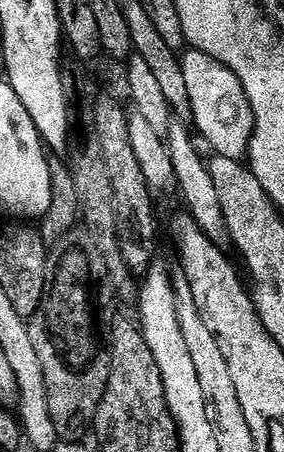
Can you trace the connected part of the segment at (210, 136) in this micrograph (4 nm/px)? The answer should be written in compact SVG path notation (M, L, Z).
M194 48L182 51L179 67L181 76L185 78L185 89L189 92L190 121L195 122L200 136L215 149L218 157L243 162L251 147L255 117L235 73L213 60L213 56Z

